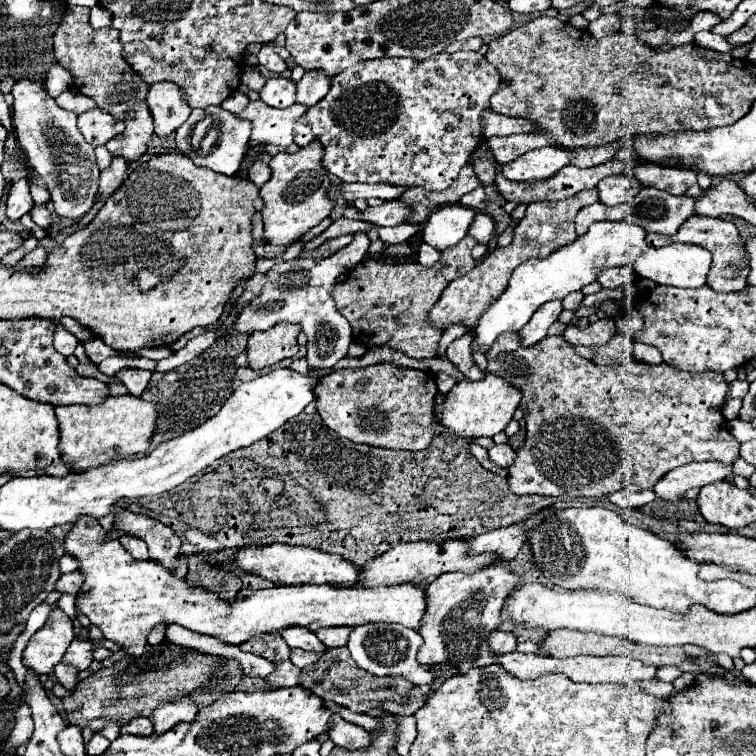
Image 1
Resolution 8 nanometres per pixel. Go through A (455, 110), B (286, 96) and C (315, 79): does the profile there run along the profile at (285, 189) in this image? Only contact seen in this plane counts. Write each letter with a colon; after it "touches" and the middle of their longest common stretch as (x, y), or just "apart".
A: touches (321, 157)
B: apart
C: apart

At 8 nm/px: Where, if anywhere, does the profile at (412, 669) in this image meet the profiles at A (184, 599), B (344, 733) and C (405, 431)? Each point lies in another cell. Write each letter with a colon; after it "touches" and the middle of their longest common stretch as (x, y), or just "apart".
A: touches (386, 621)
B: apart
C: apart

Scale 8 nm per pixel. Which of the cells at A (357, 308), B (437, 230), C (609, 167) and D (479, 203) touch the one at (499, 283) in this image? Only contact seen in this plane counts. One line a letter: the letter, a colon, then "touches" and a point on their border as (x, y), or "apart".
A: touches (441, 295)
B: apart
C: touches (561, 199)
D: apart

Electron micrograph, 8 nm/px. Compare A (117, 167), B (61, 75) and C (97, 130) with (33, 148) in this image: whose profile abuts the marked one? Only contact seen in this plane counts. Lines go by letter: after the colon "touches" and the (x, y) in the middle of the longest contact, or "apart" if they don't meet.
A: touches (98, 184)
B: touches (48, 94)
C: touches (82, 134)

